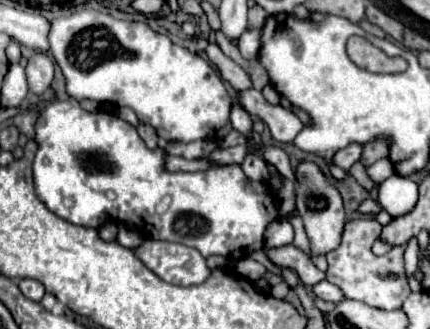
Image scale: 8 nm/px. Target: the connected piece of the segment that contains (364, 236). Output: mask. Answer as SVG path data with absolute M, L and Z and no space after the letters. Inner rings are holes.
M353 218L343 228L343 238L339 248L331 250L327 254L327 280L335 286L339 286L345 294L345 298L361 300L373 308L381 310L397 310L405 302L405 298L411 294L407 280L403 278L405 272L405 260L403 260L403 246L393 248L393 252L387 252L385 256L375 256L371 246L381 234L381 224L373 218ZM391 274L399 274L399 278L391 278Z

